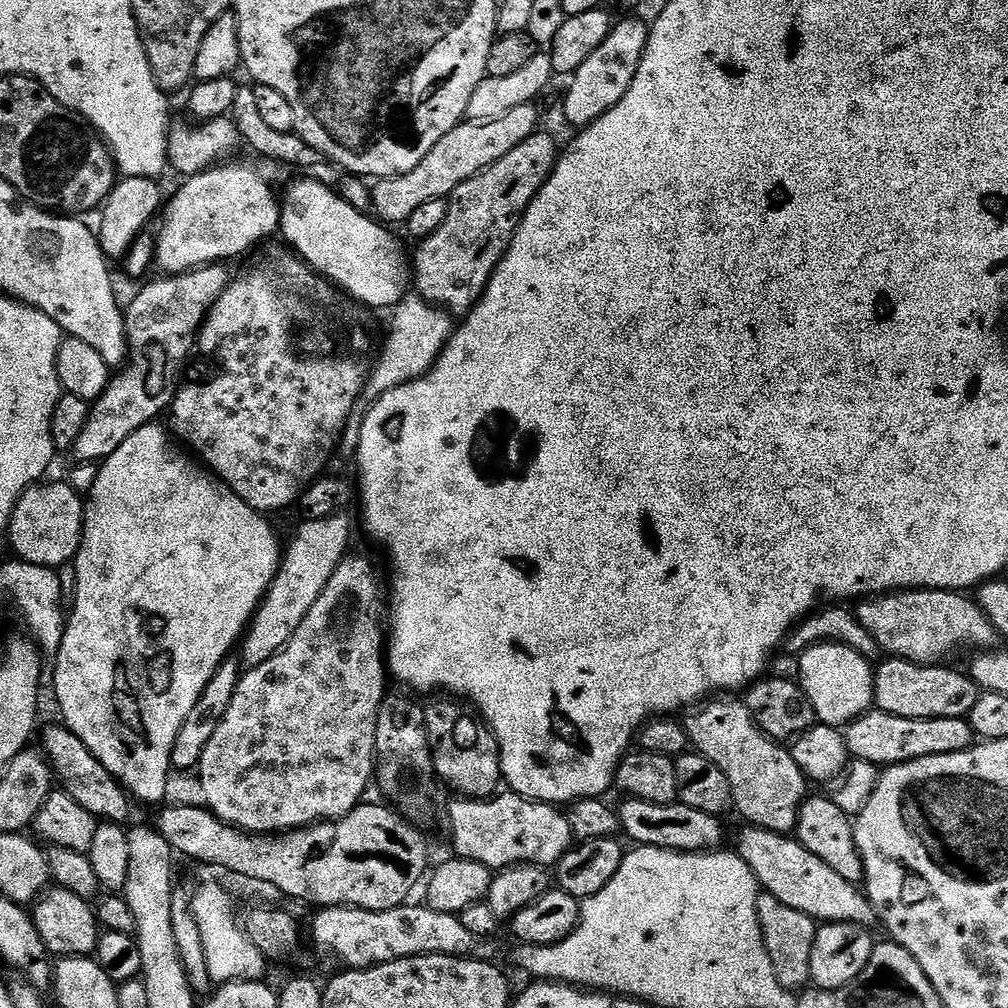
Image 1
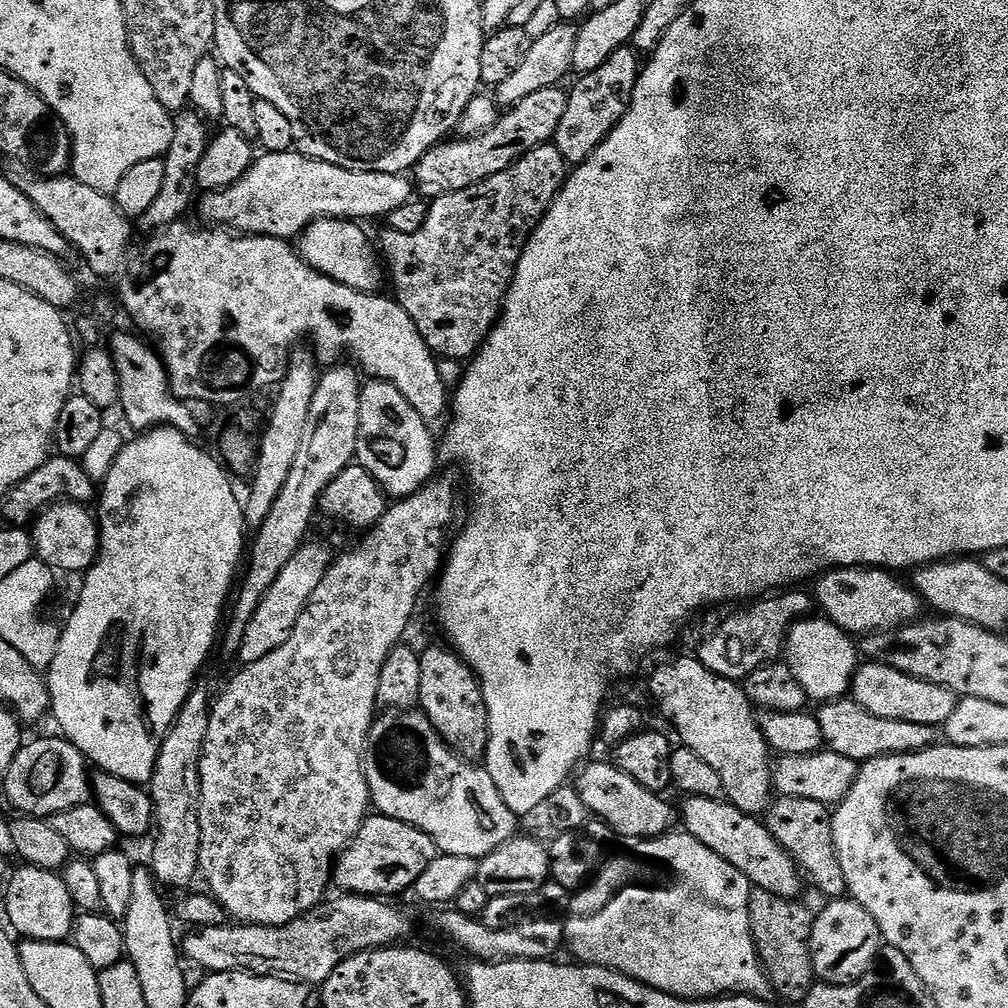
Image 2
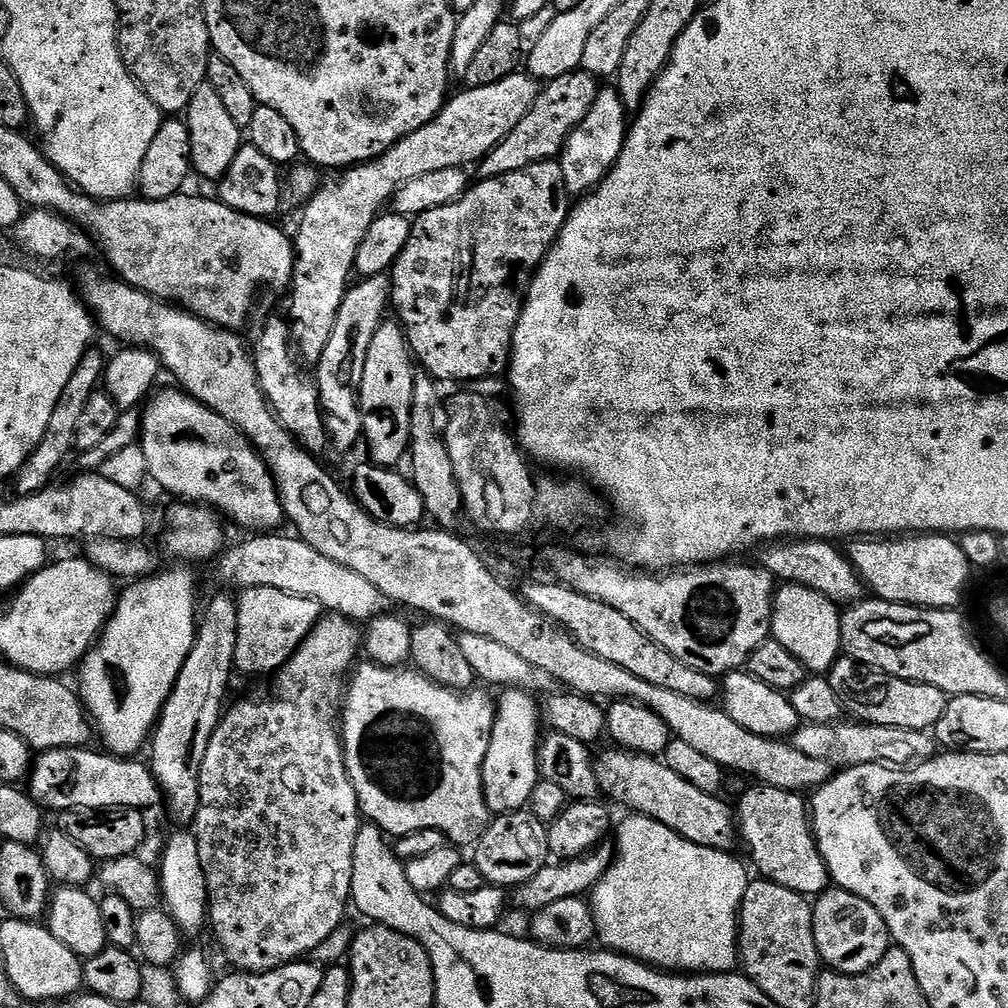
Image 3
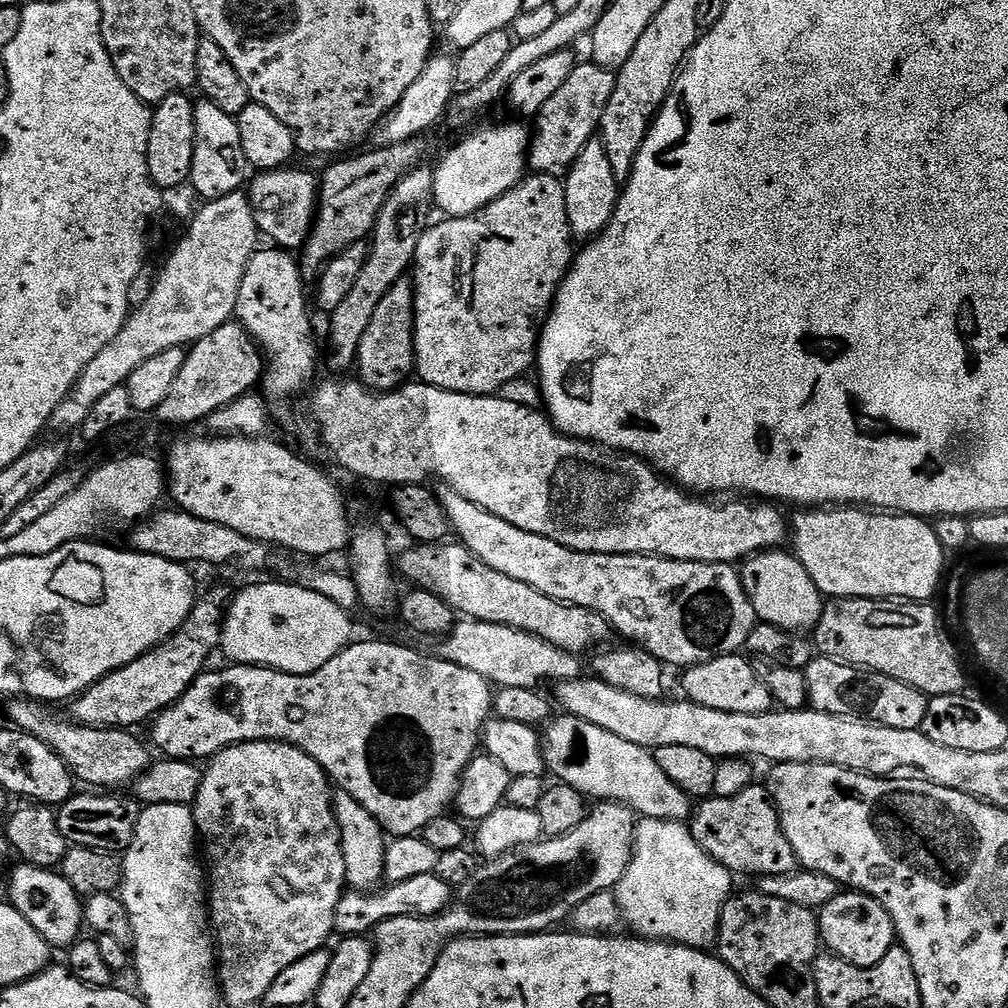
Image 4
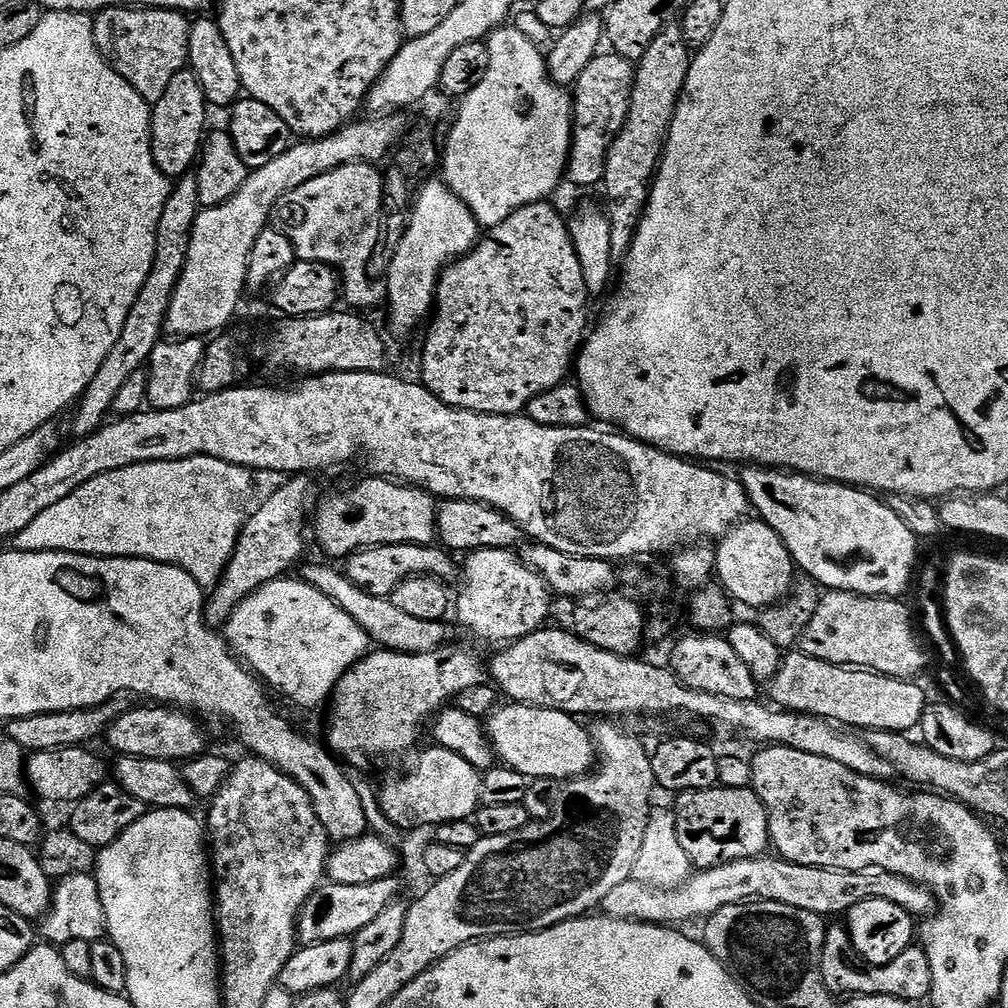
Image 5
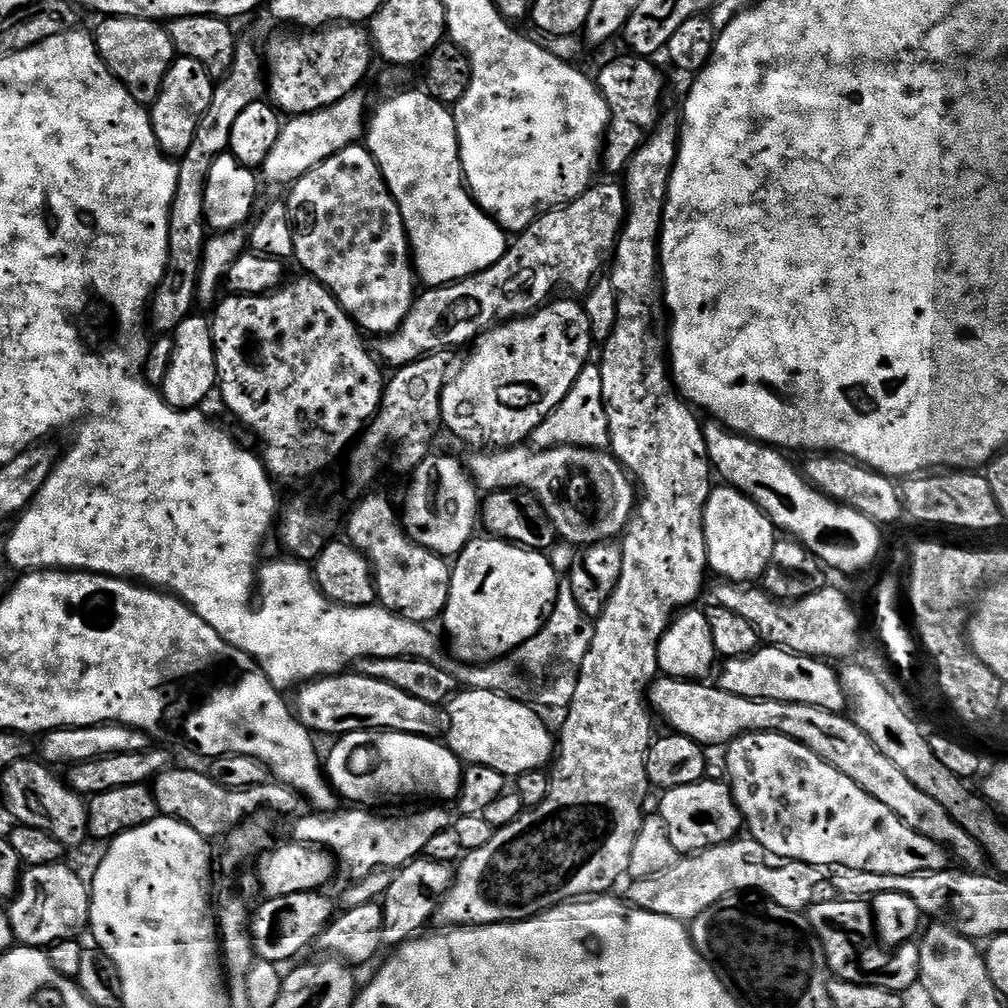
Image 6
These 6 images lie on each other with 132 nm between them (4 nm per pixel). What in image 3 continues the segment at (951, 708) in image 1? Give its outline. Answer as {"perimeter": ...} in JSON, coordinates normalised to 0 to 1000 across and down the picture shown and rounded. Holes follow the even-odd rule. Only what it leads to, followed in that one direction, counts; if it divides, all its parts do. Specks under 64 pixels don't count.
{"perimeter":[[[844,653],[830,655],[819,673],[823,681],[827,681],[827,688],[831,688],[834,703],[841,706],[842,711],[858,718],[871,720],[891,720],[895,724],[911,724],[921,726],[928,723],[931,712],[938,708],[938,700],[942,693],[931,681],[919,681],[915,677],[903,677],[895,673],[887,673],[878,667],[872,667],[862,659],[856,659]]]}

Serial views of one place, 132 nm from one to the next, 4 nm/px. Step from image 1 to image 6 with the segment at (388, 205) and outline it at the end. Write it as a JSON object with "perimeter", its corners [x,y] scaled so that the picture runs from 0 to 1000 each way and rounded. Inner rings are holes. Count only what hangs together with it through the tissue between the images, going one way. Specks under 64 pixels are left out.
{"perimeter":[[[630,54],[622,55],[605,61],[593,74],[593,86],[607,110],[597,148],[598,170],[603,170],[607,177],[618,176],[625,157],[629,157],[644,131],[654,123],[655,102],[659,99],[659,75],[647,64],[648,61]]]}

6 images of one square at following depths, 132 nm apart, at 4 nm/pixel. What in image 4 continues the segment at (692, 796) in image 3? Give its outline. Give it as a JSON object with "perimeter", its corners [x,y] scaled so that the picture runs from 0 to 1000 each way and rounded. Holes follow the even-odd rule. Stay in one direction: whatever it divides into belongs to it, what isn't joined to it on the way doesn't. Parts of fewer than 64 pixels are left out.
{"perimeter":[[[563,708],[554,710],[543,719],[544,727],[539,727],[538,737],[543,765],[549,766],[555,777],[565,779],[591,796],[620,798],[635,812],[679,815],[686,811],[688,791],[661,772],[644,743],[629,740],[629,736],[621,736],[621,732],[613,732],[613,728],[597,724],[597,720],[577,716]]]}

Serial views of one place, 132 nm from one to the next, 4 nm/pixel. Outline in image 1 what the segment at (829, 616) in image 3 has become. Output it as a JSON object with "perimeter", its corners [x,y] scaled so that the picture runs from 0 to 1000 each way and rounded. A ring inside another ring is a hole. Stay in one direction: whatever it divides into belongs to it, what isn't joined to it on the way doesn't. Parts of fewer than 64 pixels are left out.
{"perimeter":[[[810,639],[794,648],[792,658],[792,678],[798,684],[800,692],[804,692],[804,700],[808,700],[813,717],[836,723],[866,701],[869,693],[866,660],[843,641]]]}

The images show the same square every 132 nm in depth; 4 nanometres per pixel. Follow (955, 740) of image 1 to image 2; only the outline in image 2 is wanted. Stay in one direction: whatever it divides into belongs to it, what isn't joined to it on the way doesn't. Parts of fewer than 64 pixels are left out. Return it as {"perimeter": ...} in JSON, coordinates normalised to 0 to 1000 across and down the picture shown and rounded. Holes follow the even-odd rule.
{"perimeter":[[[844,692],[822,694],[811,702],[813,703],[809,703],[808,709],[812,720],[815,720],[818,739],[824,745],[850,756],[872,750],[898,750],[901,746],[916,746],[931,734],[929,722],[915,720],[911,716],[887,716],[887,712],[871,712]]]}

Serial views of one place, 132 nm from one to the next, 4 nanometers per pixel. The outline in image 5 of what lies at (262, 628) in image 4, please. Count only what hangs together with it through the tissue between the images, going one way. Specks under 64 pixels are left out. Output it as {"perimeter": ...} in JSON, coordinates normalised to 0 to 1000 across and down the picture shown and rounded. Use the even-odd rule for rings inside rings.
{"perimeter":[[[297,573],[273,575],[245,591],[220,627],[227,644],[267,684],[275,683],[298,702],[322,697],[333,678],[367,646],[363,625],[323,589],[315,589],[312,581]]]}

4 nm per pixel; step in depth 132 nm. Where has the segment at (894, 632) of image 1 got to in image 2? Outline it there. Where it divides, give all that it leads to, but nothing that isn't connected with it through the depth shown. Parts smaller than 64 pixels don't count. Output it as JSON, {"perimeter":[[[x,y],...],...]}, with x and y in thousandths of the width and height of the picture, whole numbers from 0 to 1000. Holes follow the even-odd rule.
{"perimeter":[[[827,563],[809,576],[808,595],[820,614],[842,629],[891,623],[914,614],[915,596],[904,578],[896,579],[889,571],[876,563]]]}

